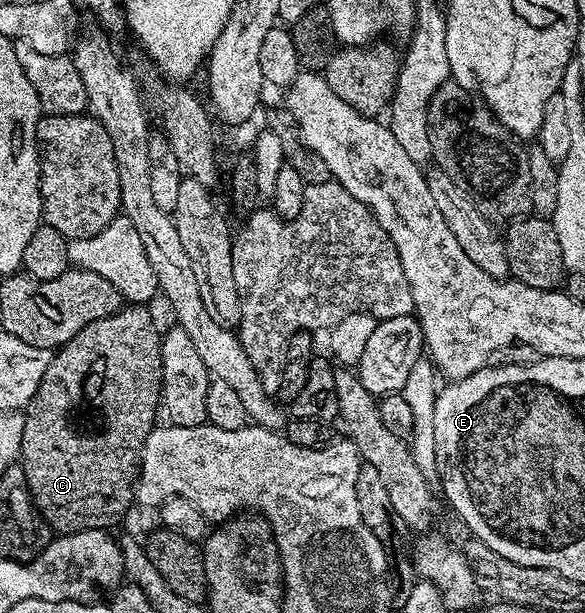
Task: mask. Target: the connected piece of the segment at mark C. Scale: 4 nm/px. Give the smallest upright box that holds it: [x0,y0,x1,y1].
[18,303,164,534]

